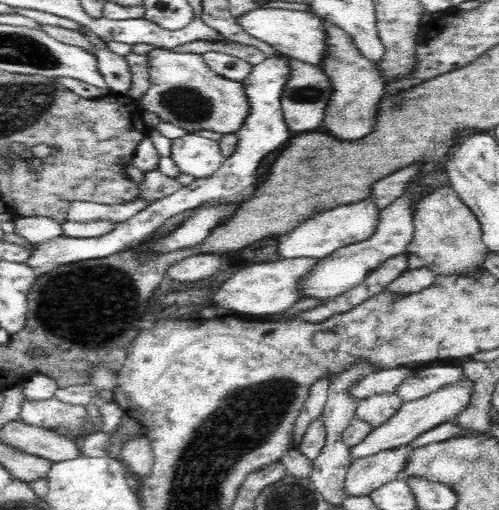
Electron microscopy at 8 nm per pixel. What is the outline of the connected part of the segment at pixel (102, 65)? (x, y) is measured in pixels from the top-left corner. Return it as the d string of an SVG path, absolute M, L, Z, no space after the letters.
M82 27L82 30L86 38L88 38L94 46L97 46L98 71L103 75L103 79L105 79L105 83L107 83L107 88L109 88L111 94L128 95L131 86L133 86L133 80L125 58L113 54L113 52L107 48L105 42L97 37L93 31L87 30L87 27Z

